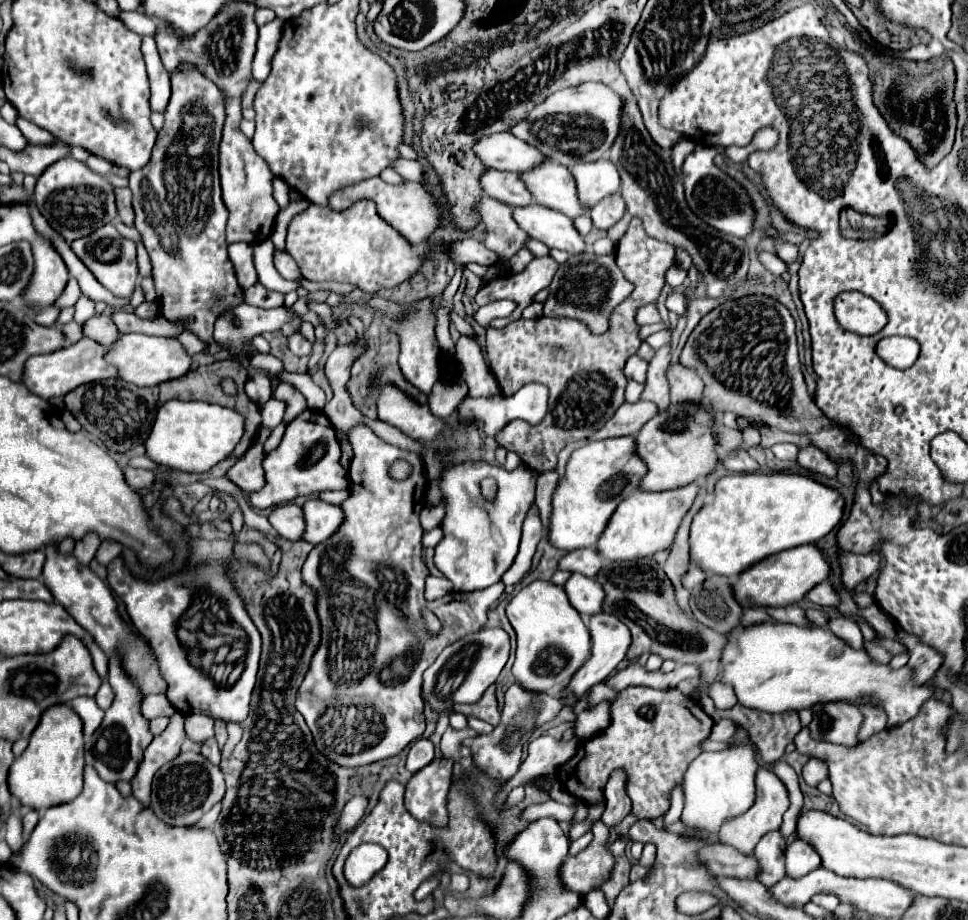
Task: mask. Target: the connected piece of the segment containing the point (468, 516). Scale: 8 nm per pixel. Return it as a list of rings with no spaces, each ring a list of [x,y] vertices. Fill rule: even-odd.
[[[462,462],[448,468],[440,480],[440,494],[446,504],[446,516],[440,524],[444,538],[434,548],[436,568],[454,584],[456,592],[474,592],[500,582],[502,574],[512,566],[524,516],[534,502],[536,472],[526,470],[504,470],[490,462]],[[484,478],[494,478],[498,492],[494,500],[488,500],[480,492],[480,482]]]

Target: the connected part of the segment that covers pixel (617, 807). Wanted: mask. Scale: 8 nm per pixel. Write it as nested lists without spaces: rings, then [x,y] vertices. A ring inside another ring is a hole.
[[[618,770],[616,774],[612,774],[612,778],[606,784],[606,790],[604,790],[606,810],[604,810],[604,814],[602,814],[600,820],[608,828],[614,828],[618,822],[622,822],[630,814],[630,808],[632,806],[630,806],[628,796],[626,796],[624,782],[626,782],[626,776],[624,776],[624,772]]]

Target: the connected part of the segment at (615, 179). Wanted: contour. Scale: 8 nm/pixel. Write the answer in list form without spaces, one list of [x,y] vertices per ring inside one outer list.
[[[608,160],[576,164],[572,170],[580,202],[592,210],[600,200],[620,190],[620,176],[616,166]]]

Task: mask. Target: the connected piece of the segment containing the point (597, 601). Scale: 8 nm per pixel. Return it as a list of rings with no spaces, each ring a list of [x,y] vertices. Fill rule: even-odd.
[[[572,574],[568,582],[564,584],[566,596],[570,604],[580,614],[598,614],[602,612],[602,598],[604,590],[600,590],[600,584],[594,578],[586,578],[580,574]]]

